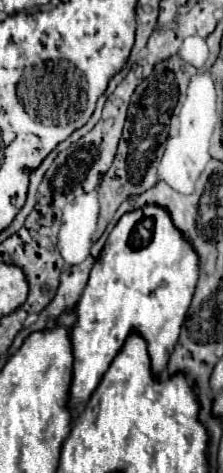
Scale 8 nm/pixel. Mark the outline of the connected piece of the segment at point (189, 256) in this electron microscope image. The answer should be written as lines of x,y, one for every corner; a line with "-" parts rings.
144,205
136,211
128,211
112,229
100,257
96,259
88,285
76,307
76,323
72,327
72,351
74,351
74,379
70,387
70,407
84,405
102,375
110,367
112,359
122,349
126,337
134,331
142,333
148,343
148,353
152,359
152,371
162,375
168,367
170,353
178,341
182,321
190,307
194,289
198,281
198,255
192,251
192,243
184,239
184,233
172,223
172,217
160,205

